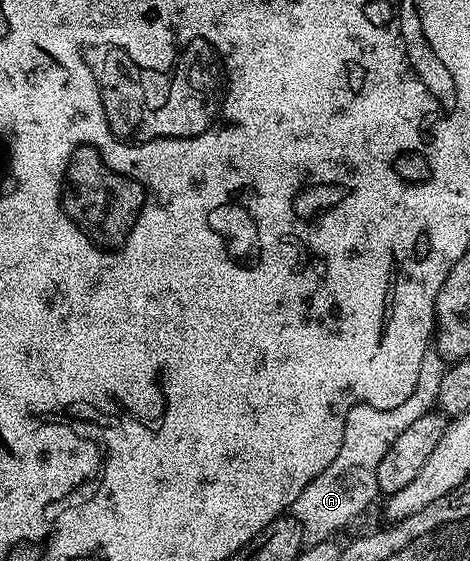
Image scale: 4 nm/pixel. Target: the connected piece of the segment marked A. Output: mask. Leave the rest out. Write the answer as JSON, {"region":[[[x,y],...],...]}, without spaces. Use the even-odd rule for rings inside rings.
{"region":[[[428,353],[421,361],[417,389],[413,389],[413,393],[409,393],[409,398],[402,405],[397,405],[393,409],[377,409],[370,407],[367,403],[358,403],[356,407],[350,407],[345,421],[345,437],[341,441],[341,449],[337,449],[337,457],[333,457],[333,461],[329,461],[329,469],[325,469],[320,475],[313,477],[313,481],[309,481],[309,485],[305,485],[301,497],[297,497],[297,501],[290,509],[290,514],[302,525],[303,534],[308,544],[322,543],[335,537],[342,527],[353,522],[374,501],[375,495],[380,494],[375,470],[377,465],[381,465],[381,457],[385,457],[389,445],[393,441],[397,441],[397,437],[401,437],[401,433],[405,433],[405,429],[409,429],[409,425],[413,425],[413,421],[417,421],[417,417],[428,414],[436,406],[444,370],[445,361],[441,356],[437,353]]]}

